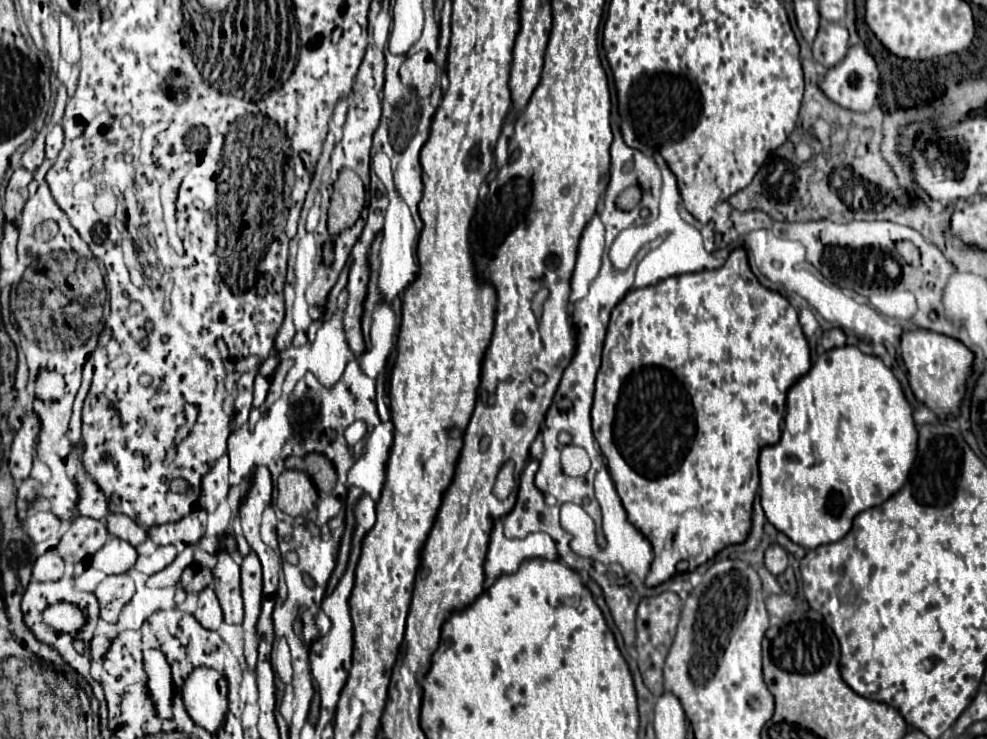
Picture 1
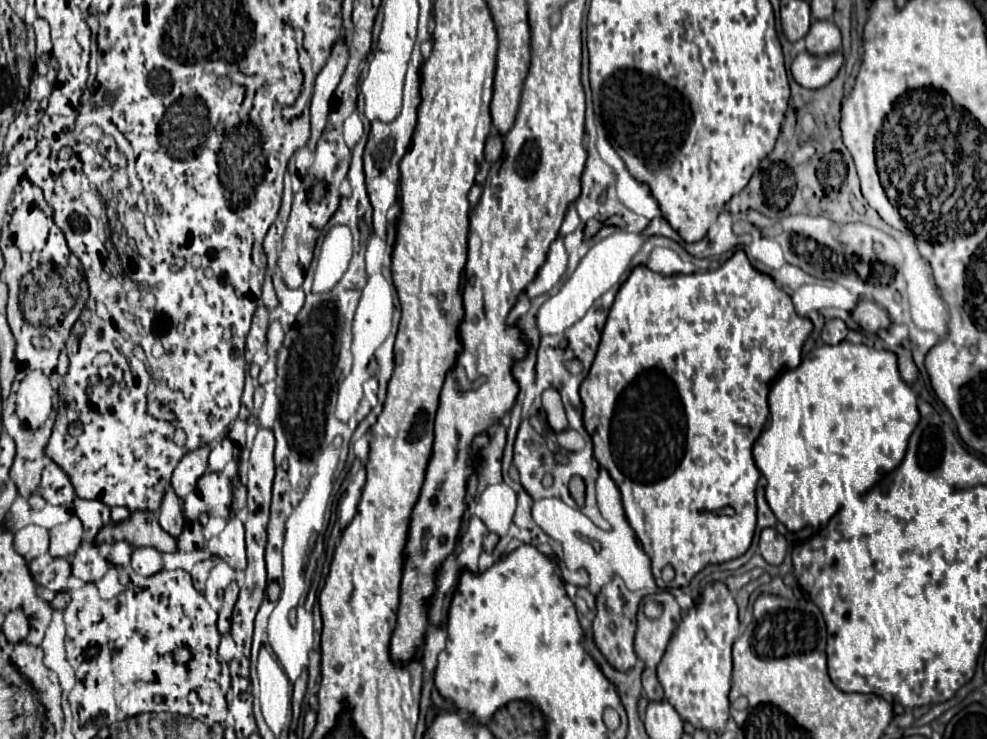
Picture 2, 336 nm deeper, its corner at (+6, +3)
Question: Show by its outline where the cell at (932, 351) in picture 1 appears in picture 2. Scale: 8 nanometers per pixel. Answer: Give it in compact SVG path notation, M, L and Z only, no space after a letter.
M860 300L856 304L856 308L852 310L852 318L862 330L872 332L872 334L878 332L880 328L890 326L888 312L882 306L878 306L876 302L872 302L872 300Z

